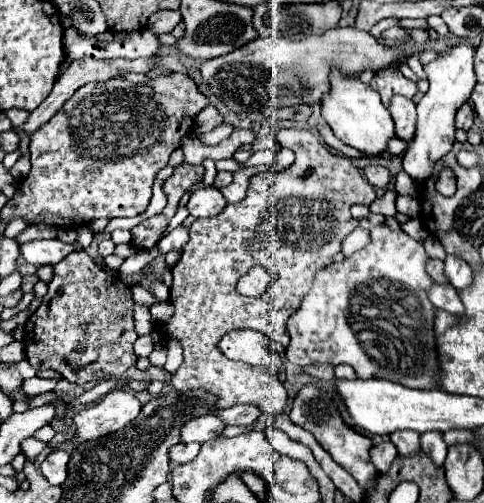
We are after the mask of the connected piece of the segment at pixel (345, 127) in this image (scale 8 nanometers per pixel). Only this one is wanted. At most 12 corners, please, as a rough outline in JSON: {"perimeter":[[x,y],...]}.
{"perimeter":[[332,71],[322,117],[342,143],[382,155],[394,119],[372,87]]}

